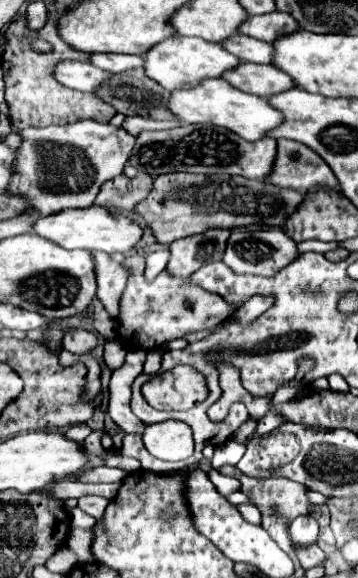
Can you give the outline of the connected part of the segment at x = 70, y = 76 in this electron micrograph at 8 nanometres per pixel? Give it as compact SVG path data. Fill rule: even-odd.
M60 62L60 66L54 70L54 76L68 88L80 92L96 92L96 86L102 86L112 74L84 62Z

